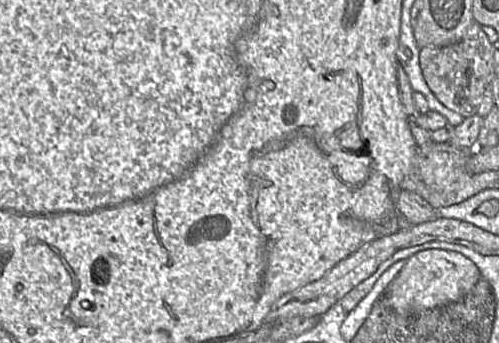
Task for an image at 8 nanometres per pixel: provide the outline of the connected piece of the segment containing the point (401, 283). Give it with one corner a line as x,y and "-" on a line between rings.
423,250
406,260
403,268
386,288
381,300
397,312
420,312
459,301
480,278
478,267
458,252

